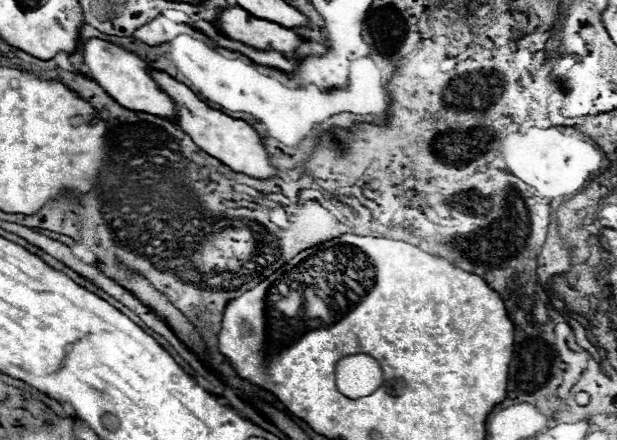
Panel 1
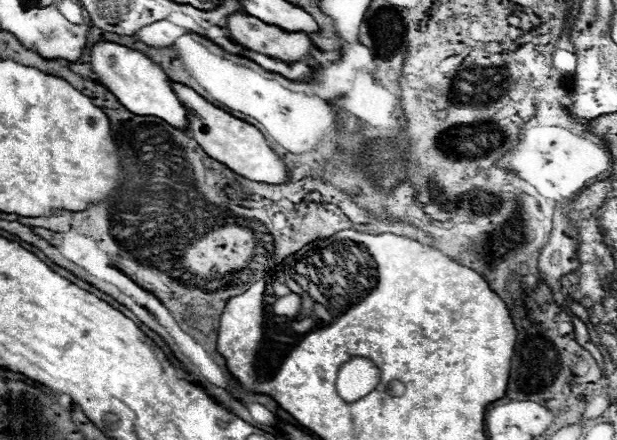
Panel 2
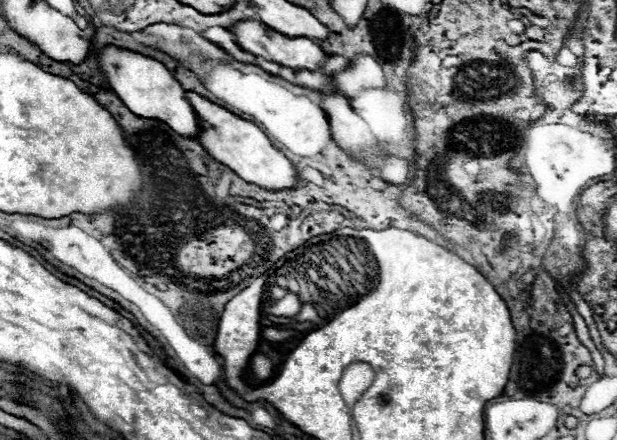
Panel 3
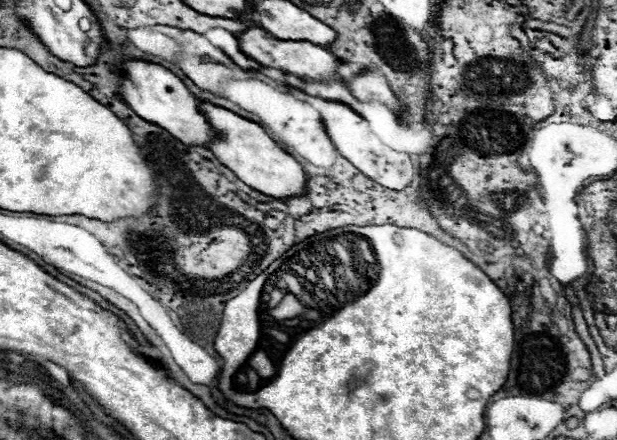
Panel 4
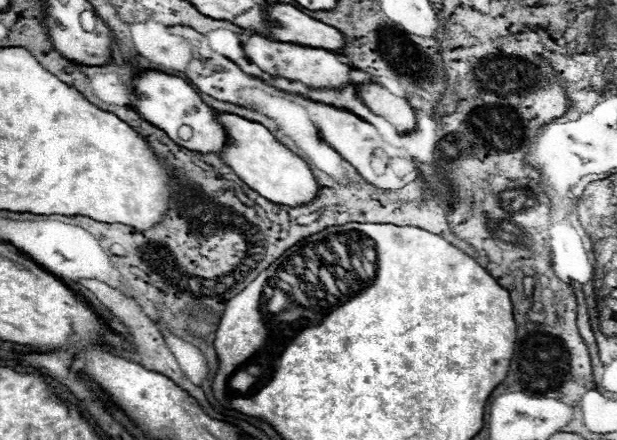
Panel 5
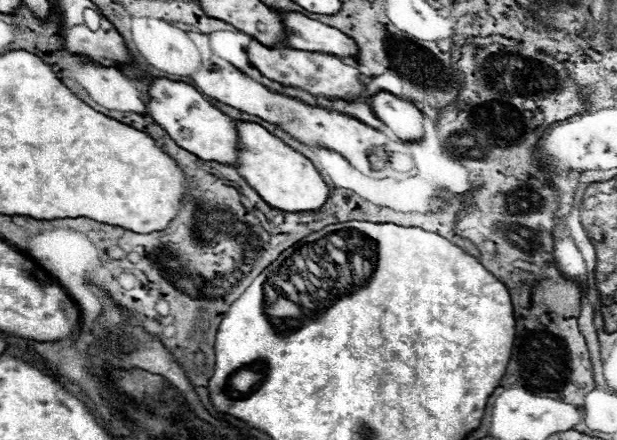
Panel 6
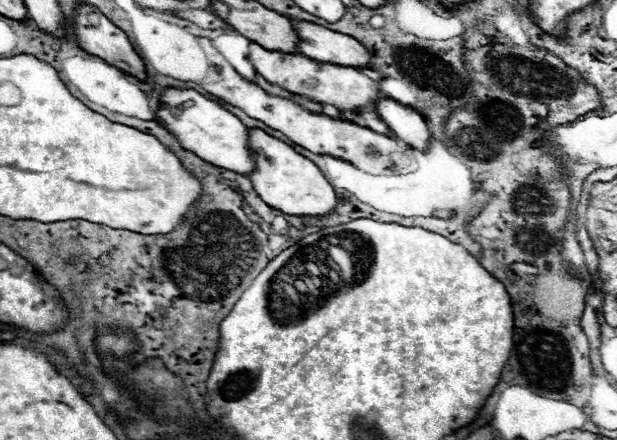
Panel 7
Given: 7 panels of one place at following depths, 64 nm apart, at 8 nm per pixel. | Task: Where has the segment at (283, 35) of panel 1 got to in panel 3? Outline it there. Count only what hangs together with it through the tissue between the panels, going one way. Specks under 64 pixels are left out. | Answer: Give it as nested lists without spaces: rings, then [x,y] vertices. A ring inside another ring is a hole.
[[[246,20],[246,22],[240,22],[238,26],[232,28],[234,36],[236,36],[236,42],[242,50],[258,56],[258,58],[264,58],[268,62],[276,62],[280,66],[286,66],[290,70],[308,70],[308,72],[316,72],[318,68],[322,68],[322,64],[326,62],[326,52],[316,44],[312,42],[310,38],[286,38],[274,30],[270,30],[268,26],[264,24],[258,24],[254,20]]]

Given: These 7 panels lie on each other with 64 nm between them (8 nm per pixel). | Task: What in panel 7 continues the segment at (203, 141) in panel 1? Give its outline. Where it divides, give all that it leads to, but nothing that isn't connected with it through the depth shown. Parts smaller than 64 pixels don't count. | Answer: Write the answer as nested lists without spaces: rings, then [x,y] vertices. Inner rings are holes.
[[[258,128],[250,130],[250,148],[254,150],[258,168],[248,178],[254,184],[254,190],[258,192],[258,196],[270,208],[276,208],[288,216],[304,216],[304,218],[326,216],[336,210],[338,206],[336,192],[312,160],[304,158],[288,144],[280,142],[278,138],[268,136],[264,130],[258,130]]]

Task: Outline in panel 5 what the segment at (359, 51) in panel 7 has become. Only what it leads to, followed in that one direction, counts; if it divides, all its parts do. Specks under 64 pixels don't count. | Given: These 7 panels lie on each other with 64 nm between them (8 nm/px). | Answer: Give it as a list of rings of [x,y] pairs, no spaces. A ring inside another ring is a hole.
[[[290,4],[268,6],[268,18],[272,22],[272,36],[278,42],[322,48],[336,54],[346,46],[344,36],[336,28],[306,16]]]

